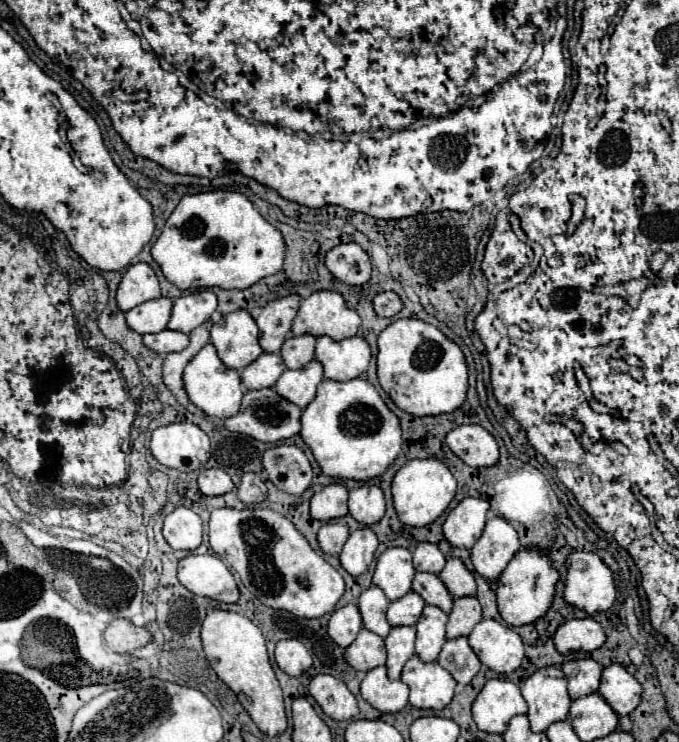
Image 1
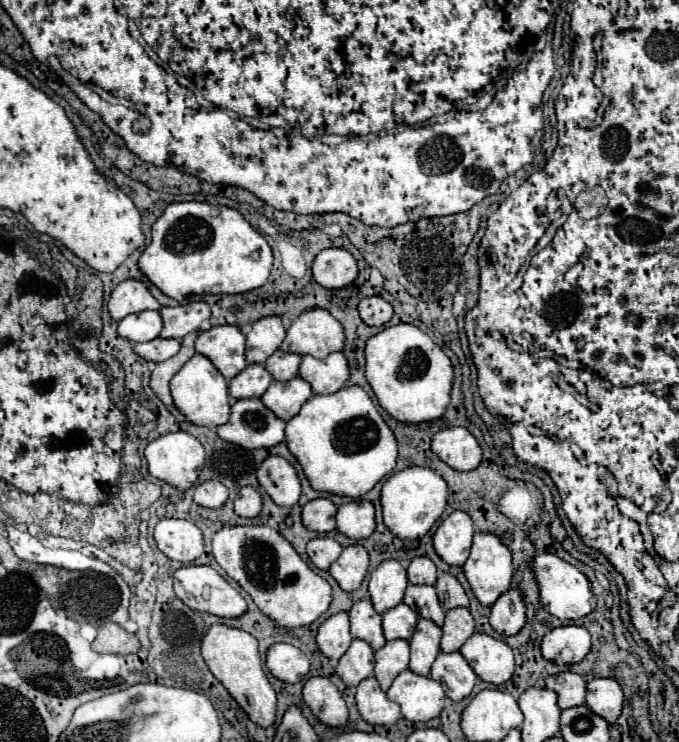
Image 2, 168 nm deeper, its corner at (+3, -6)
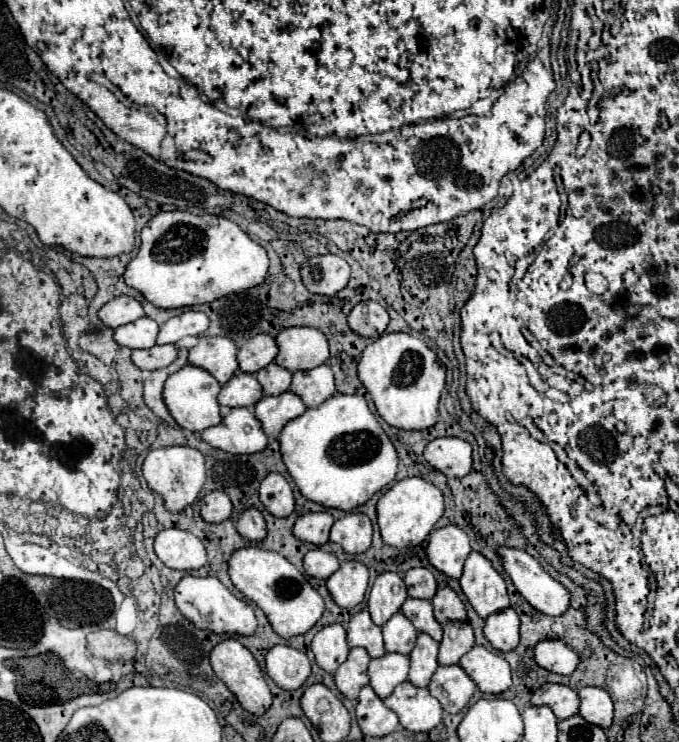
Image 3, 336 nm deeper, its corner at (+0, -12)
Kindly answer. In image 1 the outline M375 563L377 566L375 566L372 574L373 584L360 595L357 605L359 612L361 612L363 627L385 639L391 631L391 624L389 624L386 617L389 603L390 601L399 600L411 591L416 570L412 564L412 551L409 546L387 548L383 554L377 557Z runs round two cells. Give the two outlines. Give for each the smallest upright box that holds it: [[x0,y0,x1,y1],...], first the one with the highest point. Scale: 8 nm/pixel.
[[372,546,416,600],[358,583,391,639]]

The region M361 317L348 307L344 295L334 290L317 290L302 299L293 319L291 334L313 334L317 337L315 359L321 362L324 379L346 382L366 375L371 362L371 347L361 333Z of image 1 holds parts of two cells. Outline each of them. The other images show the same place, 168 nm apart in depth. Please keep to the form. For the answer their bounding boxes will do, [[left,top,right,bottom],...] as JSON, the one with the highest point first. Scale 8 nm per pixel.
[[291,290,361,341],[315,333,371,382]]

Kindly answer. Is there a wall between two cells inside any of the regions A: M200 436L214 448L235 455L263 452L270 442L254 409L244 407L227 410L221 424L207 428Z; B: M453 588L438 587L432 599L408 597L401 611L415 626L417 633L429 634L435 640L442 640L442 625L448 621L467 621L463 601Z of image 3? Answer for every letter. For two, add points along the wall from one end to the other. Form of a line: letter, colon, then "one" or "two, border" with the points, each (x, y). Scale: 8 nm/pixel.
A: one
B: two, border (432, 599), (433, 615), (441, 625)

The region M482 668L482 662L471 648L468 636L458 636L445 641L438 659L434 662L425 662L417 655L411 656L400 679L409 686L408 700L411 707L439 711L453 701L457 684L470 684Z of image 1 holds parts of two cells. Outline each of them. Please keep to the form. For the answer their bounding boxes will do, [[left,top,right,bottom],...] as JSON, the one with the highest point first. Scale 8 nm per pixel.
[[436,636,483,685],[400,655,458,711]]

